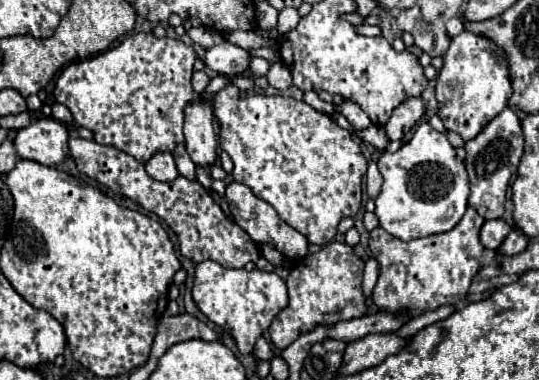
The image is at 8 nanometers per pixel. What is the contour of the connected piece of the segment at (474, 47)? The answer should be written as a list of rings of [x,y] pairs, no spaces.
[[[470,30],[454,36],[448,52],[444,54],[444,66],[438,74],[436,98],[438,98],[438,116],[444,122],[446,130],[452,130],[462,136],[464,142],[472,140],[480,128],[500,114],[512,96],[512,78],[508,70],[508,60],[504,52],[486,36],[476,36]]]

